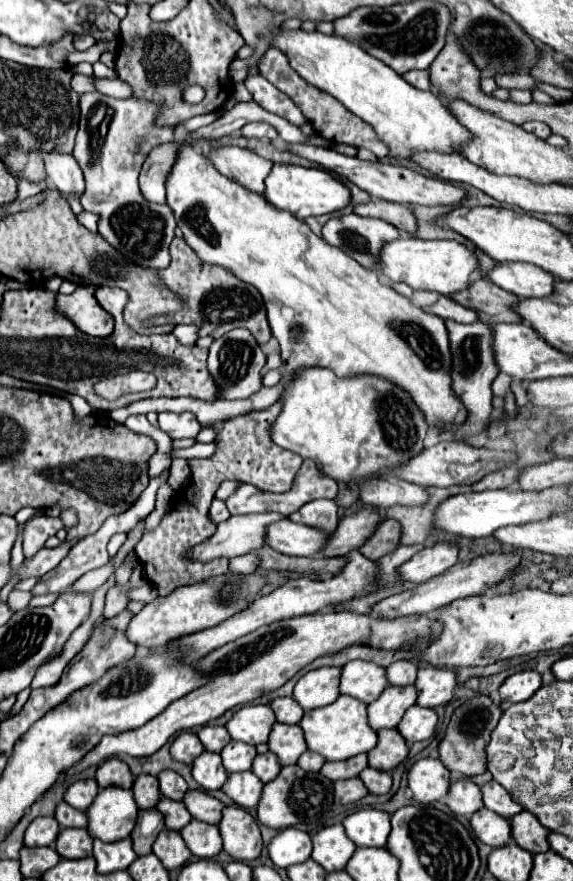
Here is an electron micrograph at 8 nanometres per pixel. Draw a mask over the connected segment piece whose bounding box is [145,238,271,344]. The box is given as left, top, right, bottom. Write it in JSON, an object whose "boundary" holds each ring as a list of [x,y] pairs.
{"boundary":[[[175,238],[171,242],[171,264],[165,270],[161,270],[159,276],[169,286],[169,290],[173,290],[175,294],[185,298],[185,308],[173,316],[149,318],[145,324],[165,324],[165,322],[197,324],[201,328],[201,336],[215,334],[215,332],[219,332],[219,336],[223,336],[225,332],[229,332],[233,328],[247,328],[259,344],[265,344],[271,338],[265,304],[263,304],[263,298],[257,292],[257,288],[237,280],[237,276],[233,276],[233,272],[229,272],[227,268],[215,266],[215,264],[205,264],[187,246],[185,240]]]}

